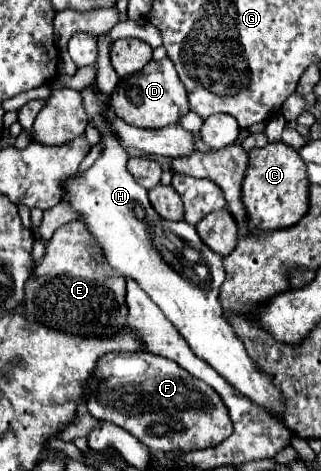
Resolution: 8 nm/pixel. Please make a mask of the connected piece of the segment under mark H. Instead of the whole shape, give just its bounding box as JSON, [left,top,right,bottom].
[65,85,285,423]

